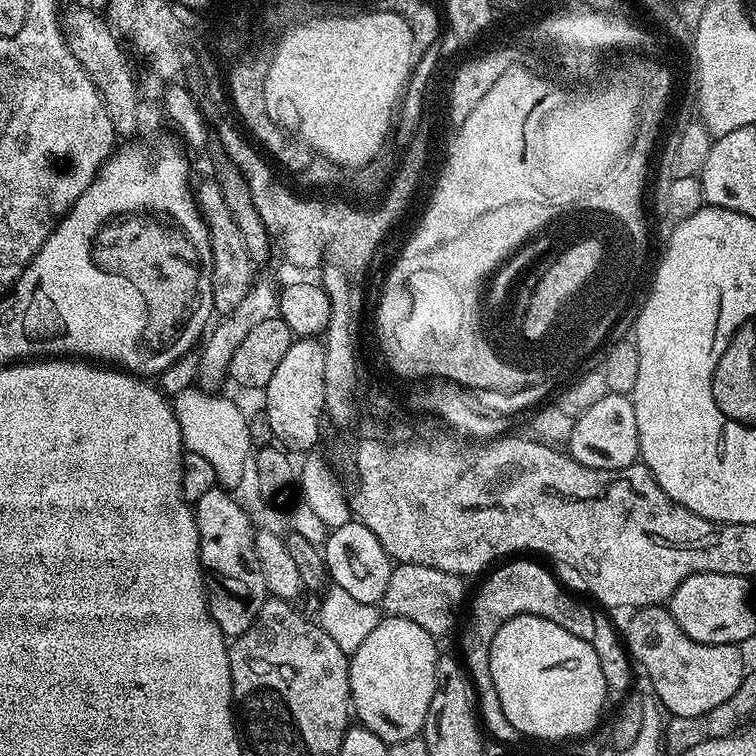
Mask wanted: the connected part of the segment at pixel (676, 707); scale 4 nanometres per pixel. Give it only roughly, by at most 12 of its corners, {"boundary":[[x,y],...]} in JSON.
{"boundary":[[667,607],[631,613],[626,647],[660,707],[697,716],[744,680],[739,644],[694,642]]}

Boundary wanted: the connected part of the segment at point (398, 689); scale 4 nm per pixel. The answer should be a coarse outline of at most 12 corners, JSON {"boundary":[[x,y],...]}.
{"boundary":[[381,619],[348,661],[351,711],[389,745],[424,731],[437,641]]}

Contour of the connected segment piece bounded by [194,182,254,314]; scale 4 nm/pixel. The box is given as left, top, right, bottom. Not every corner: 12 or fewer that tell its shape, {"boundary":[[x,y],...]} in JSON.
{"boundary":[[219,183],[195,189],[212,251],[212,307],[238,310],[254,262]]}

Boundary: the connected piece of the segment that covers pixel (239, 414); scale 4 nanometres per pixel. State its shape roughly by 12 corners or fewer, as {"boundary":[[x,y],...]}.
{"boundary":[[193,386],[172,400],[185,451],[234,490],[254,445],[234,401]]}

